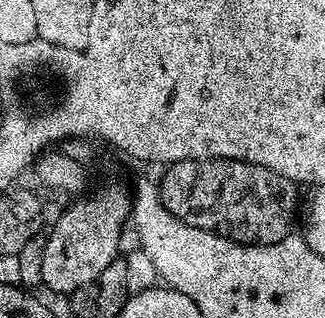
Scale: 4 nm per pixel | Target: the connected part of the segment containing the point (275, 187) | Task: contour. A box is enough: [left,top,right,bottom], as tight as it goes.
[159,158,299,246]

